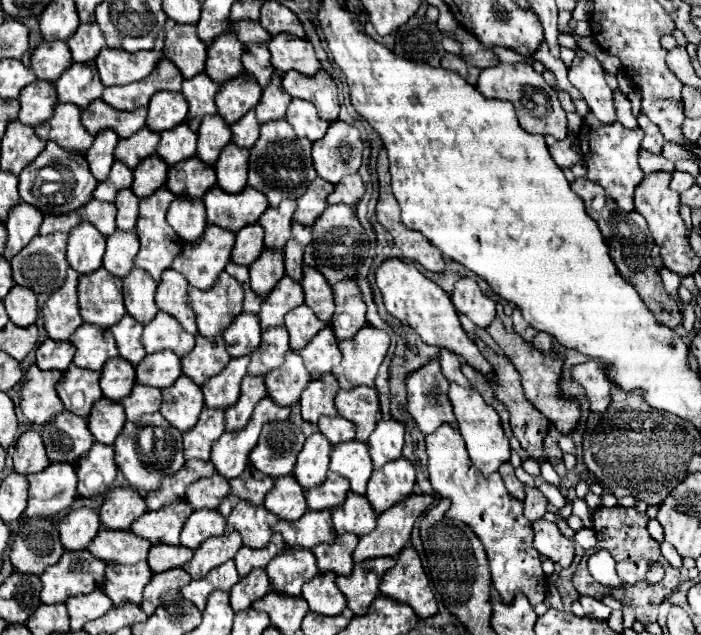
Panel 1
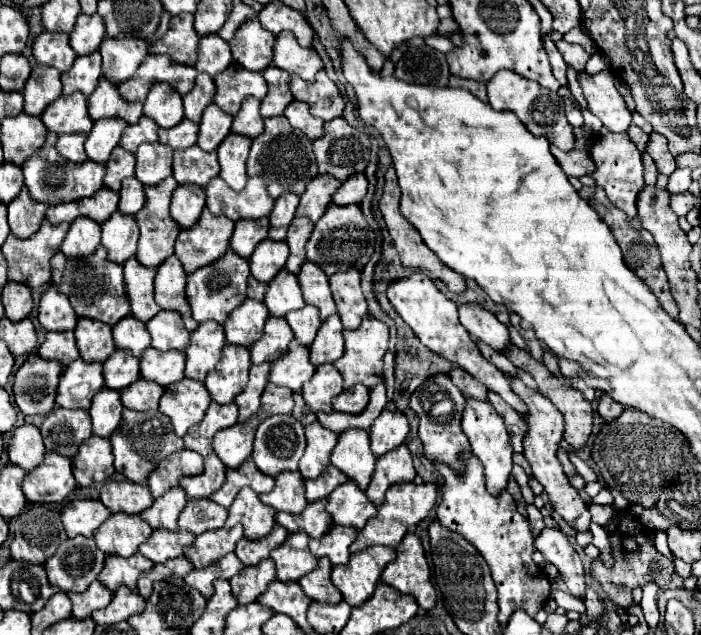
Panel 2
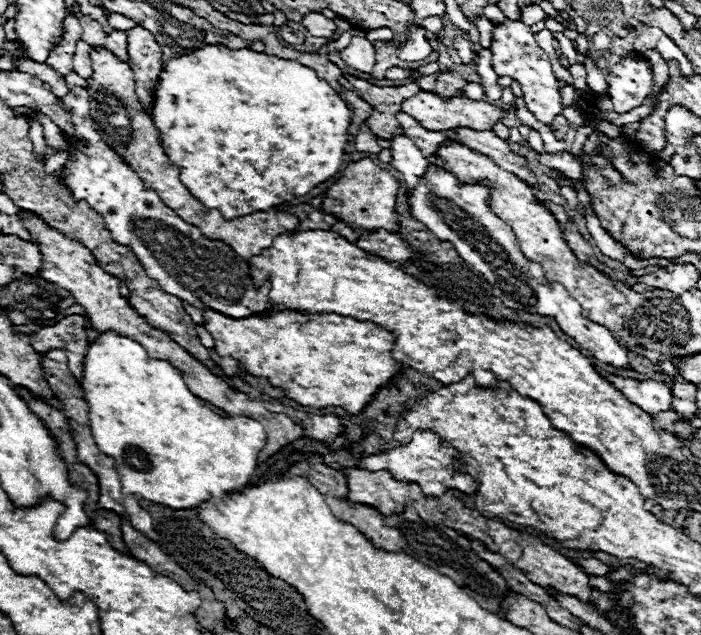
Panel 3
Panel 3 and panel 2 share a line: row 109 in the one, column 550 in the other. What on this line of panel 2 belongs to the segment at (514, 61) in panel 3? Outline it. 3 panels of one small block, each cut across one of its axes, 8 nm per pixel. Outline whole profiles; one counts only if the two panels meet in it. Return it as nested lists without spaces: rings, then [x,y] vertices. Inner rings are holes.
[[[544,528],[534,538],[534,548],[542,552],[544,558],[558,568],[572,596],[584,596],[586,586],[580,556],[576,554],[570,540],[560,532],[560,528]]]

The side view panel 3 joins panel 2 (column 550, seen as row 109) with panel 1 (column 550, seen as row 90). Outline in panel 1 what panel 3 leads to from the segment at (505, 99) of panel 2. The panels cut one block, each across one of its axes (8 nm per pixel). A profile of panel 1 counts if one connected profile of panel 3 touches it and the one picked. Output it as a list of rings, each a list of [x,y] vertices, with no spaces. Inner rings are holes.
[[[516,62],[516,64],[498,64],[492,68],[486,68],[480,72],[478,78],[478,90],[486,98],[494,100],[508,100],[514,104],[518,122],[520,126],[530,132],[530,134],[550,134],[556,140],[564,140],[568,134],[568,122],[566,122],[566,112],[562,110],[558,102],[558,94],[554,88],[550,88],[542,74],[534,72],[534,68],[526,62]]]

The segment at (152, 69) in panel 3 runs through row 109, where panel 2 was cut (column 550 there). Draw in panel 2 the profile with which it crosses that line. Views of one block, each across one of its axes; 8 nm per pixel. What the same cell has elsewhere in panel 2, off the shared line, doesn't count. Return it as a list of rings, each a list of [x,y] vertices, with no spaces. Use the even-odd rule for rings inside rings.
[[[554,144],[550,146],[550,152],[558,160],[558,164],[566,172],[566,176],[580,178],[584,174],[592,174],[594,172],[594,162],[588,156],[588,152],[582,152],[582,150],[568,150],[568,152],[564,152],[564,150],[556,148]]]

